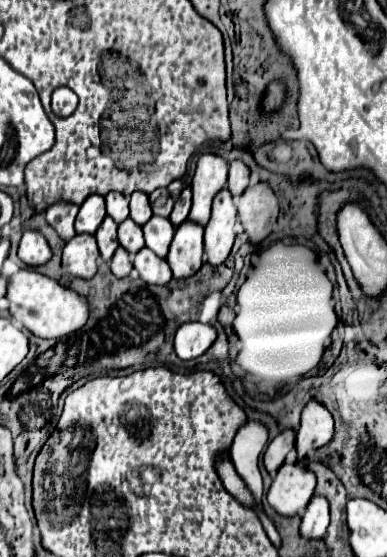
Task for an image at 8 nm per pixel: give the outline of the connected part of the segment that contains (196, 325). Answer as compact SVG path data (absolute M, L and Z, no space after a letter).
M188 322L182 324L176 332L174 352L180 360L194 360L202 356L212 346L214 340L216 340L216 330L212 326L200 322Z

